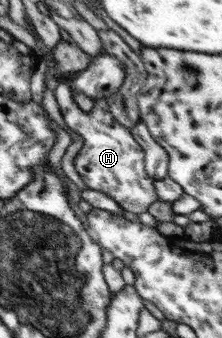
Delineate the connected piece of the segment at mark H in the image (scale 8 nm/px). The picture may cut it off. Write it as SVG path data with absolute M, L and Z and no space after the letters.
M59 82L54 96L66 125L84 140L82 149L74 159L74 167L87 188L107 194L128 212L146 212L152 202L159 200L159 193L155 181L144 170L145 152L130 130L110 114L106 99L94 100L94 108L88 113L76 104L68 84Z

